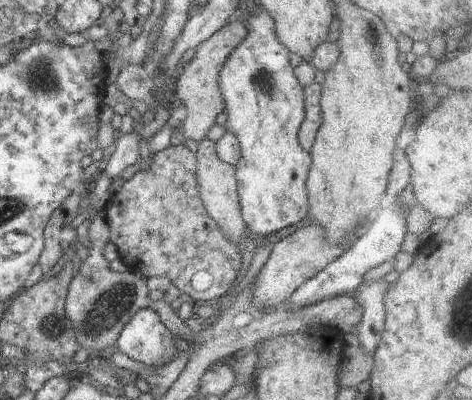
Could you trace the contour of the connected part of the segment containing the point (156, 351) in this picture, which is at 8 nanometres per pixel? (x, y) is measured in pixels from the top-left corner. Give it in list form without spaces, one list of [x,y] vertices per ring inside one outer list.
[[[141,307],[134,313],[116,341],[123,353],[149,367],[166,364],[179,352],[179,342],[174,334],[149,307]]]

